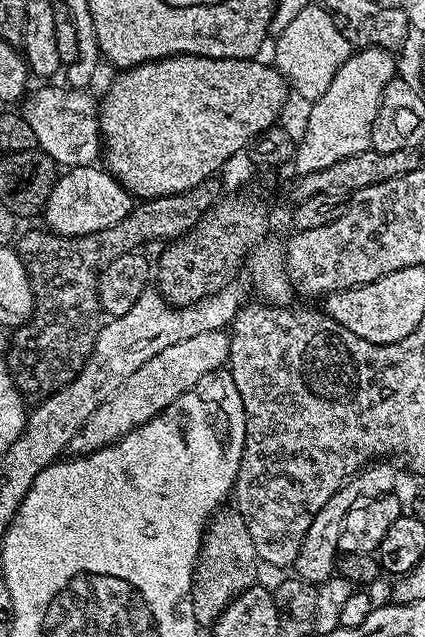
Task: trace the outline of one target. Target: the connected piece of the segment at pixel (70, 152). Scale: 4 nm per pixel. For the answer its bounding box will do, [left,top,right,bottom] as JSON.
[21,85,101,169]

